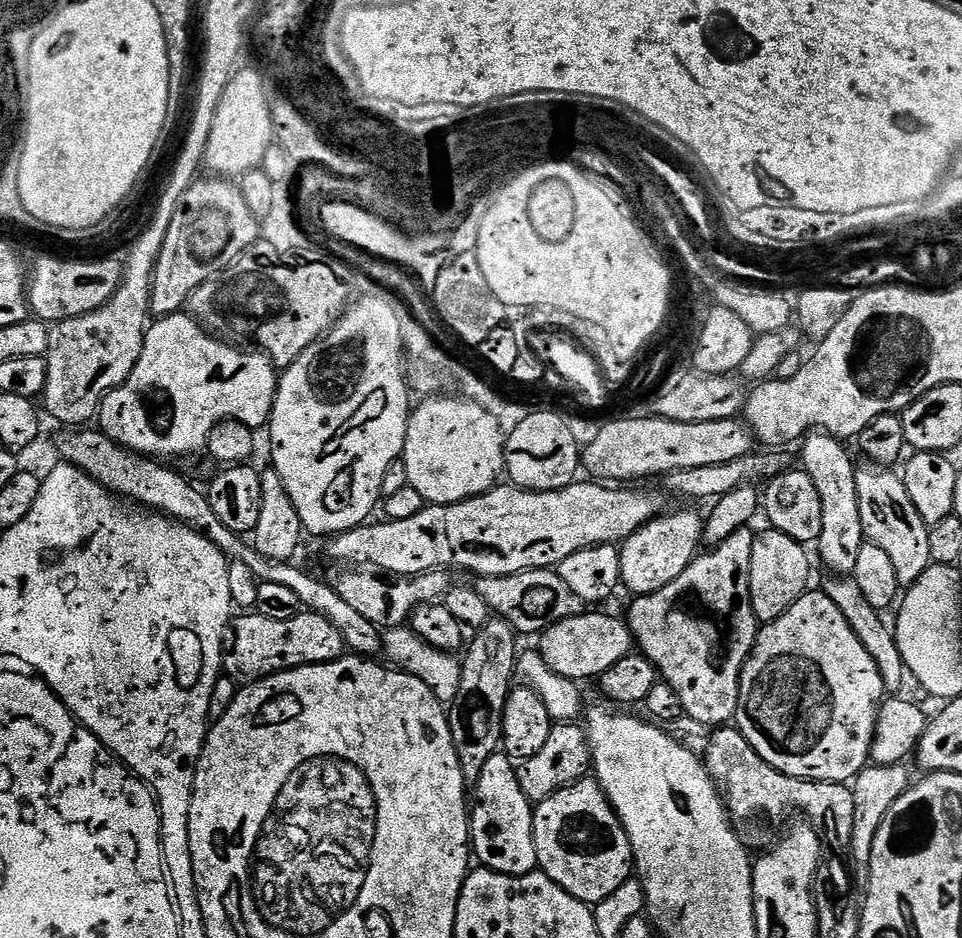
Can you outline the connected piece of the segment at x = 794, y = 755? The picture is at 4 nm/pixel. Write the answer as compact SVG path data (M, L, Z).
M809 590L798 598L798 602L794 602L794 606L790 606L790 610L786 610L786 614L782 614L782 618L763 625L757 631L752 652L748 655L748 661L744 663L744 669L740 675L740 693L738 694L738 710L734 727L740 731L742 738L746 738L746 742L750 742L750 746L754 746L754 750L767 764L774 766L774 770L799 780L817 780L823 784L848 784L855 781L857 774L870 763L872 733L876 730L880 705L884 703L885 699L886 689L882 682L882 674L878 670L874 658L870 658L870 650L866 650L866 646L862 646L862 642L854 634L850 622L846 622L846 618L842 618L842 610L838 610L838 606L834 606L834 602L823 590L816 590L816 592Z

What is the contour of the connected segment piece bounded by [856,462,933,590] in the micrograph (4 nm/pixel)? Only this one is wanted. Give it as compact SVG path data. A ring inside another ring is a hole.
M864 462L864 465L861 463L857 467L858 510L862 514L865 541L879 546L890 557L901 589L907 590L933 565L930 558L929 525L925 524L922 514L914 510L914 502L910 502L910 494L906 494L901 473L892 471L896 470L875 462Z

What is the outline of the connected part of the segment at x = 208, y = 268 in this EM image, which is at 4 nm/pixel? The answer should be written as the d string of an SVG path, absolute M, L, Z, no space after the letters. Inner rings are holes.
M228 178L196 179L180 196L178 206L174 210L174 218L170 218L170 226L166 230L166 242L162 242L160 256L156 259L156 269L152 275L152 302L150 312L153 317L177 315L187 305L188 300L207 280L212 280L224 269L229 268L235 260L261 239L261 221L247 206L241 189Z

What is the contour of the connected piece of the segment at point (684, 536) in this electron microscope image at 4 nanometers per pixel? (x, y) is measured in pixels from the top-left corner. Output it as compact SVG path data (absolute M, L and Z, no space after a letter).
M670 512L642 525L619 545L620 583L632 591L633 597L649 596L662 590L662 586L670 586L670 582L674 582L698 555L696 547L701 547L704 535L702 516L696 512Z

